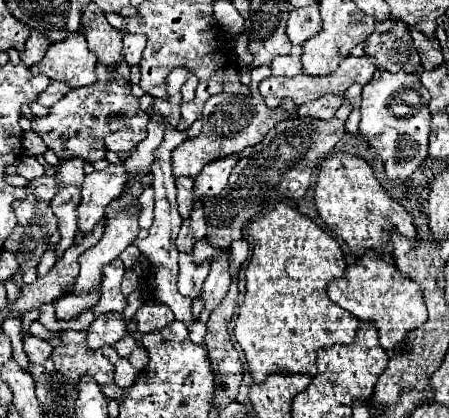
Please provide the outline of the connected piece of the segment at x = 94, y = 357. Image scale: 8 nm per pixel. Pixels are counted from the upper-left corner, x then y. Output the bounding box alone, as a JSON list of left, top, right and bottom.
[53,331,123,401]

